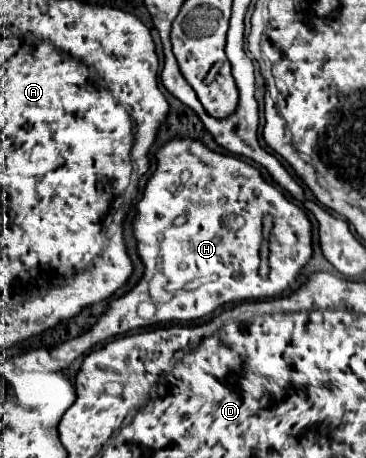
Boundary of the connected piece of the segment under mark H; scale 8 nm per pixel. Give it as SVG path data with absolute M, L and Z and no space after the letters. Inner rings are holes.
M173 139L157 151L157 169L151 175L151 179L147 181L145 195L137 207L139 207L139 213L133 221L133 227L135 227L137 251L145 263L143 279L127 295L111 301L109 311L81 337L71 339L51 351L45 351L45 349L31 351L29 363L27 363L29 369L39 367L43 371L59 371L59 369L65 369L67 365L71 365L77 357L89 353L99 343L103 343L111 337L123 335L131 329L147 327L147 325L161 323L161 321L195 321L195 319L213 315L223 305L275 297L291 287L291 283L295 281L301 267L313 255L311 223L309 223L303 209L299 209L295 203L285 199L279 188L267 183L259 175L259 171L255 167L251 167L249 163L245 163L243 159L213 153L203 143L193 141L193 139ZM183 213L187 215L187 221L183 225L175 225L175 219L181 217ZM265 215L273 217L273 225L267 235L263 235L263 217ZM265 239L267 239L267 247L269 247L269 261L267 261L269 271L265 275L261 275L259 263L261 263L261 245ZM157 271L169 279L169 285L165 287L165 291L169 293L169 301L165 301L165 303L155 301L149 293L149 281ZM197 279L199 279L199 283L195 283L195 287L191 289L191 283ZM143 301L155 303L157 311L155 311L153 319L143 319L137 315L137 305ZM41 353L49 355L49 359L47 357L37 359L37 355L41 355Z

